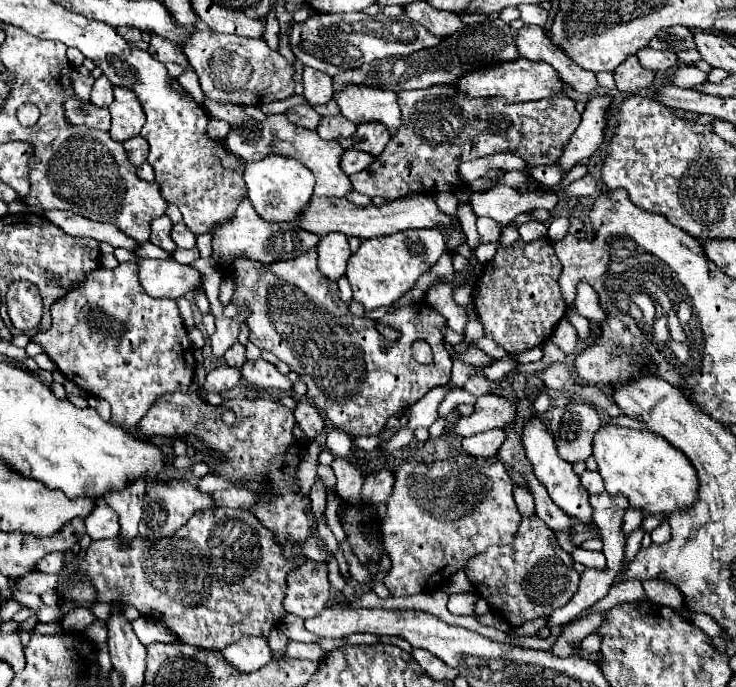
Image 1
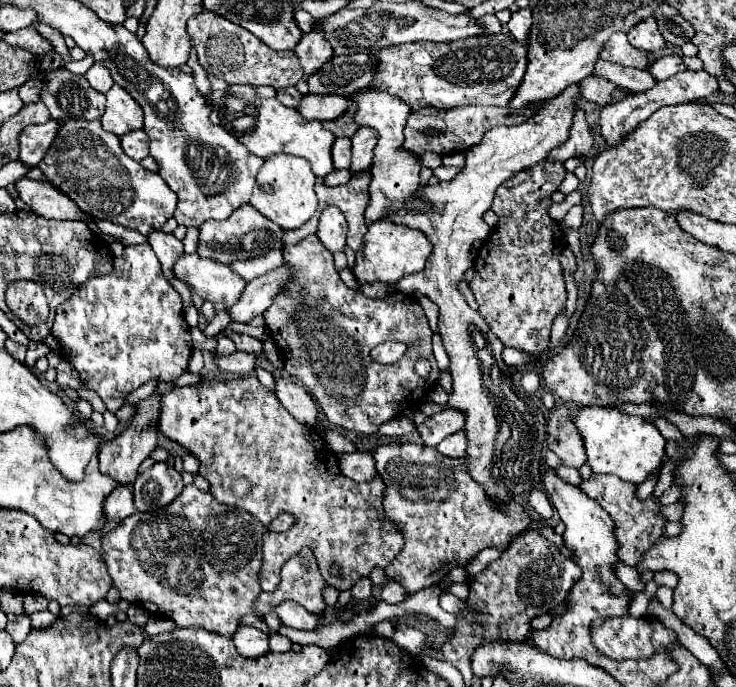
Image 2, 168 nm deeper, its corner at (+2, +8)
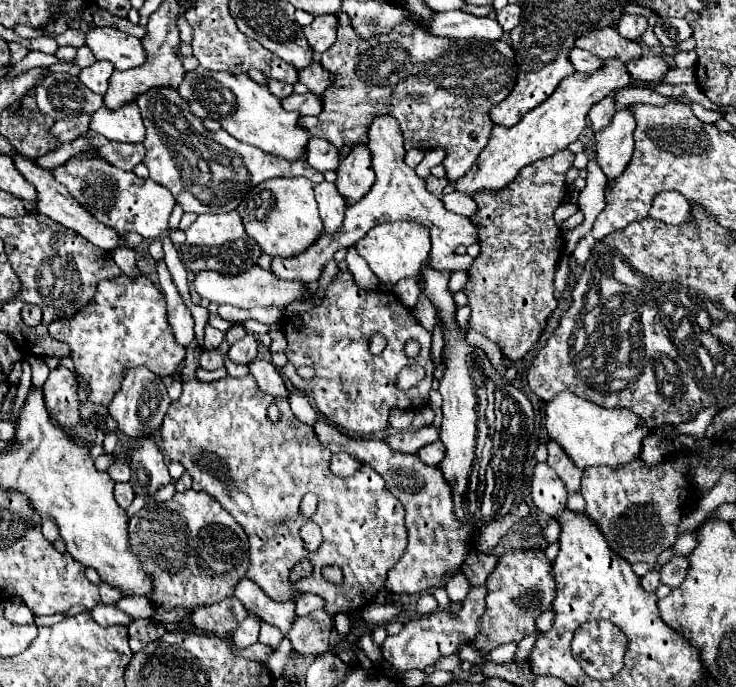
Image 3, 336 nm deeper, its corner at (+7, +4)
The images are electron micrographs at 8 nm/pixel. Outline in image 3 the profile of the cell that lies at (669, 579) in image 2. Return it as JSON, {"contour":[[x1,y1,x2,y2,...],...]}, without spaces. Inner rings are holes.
{"contour":[[674,556,662,568,662,574,660,574,660,582,668,584,670,588,678,588,684,578,686,578,686,558,682,558,682,556]]}

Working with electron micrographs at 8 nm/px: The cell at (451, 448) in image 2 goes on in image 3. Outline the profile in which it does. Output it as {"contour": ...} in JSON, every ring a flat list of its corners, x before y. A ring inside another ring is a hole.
{"contour":[[440,440,420,448,420,452,416,452,416,456,424,462,424,464,432,464,432,466,438,466,440,460,444,458,444,444]]}

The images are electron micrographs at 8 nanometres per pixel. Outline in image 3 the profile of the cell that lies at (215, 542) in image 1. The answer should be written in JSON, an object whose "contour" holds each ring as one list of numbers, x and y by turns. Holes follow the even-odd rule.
{"contour":[[188,490,184,494,174,494,166,502,150,500,138,514,130,520,130,546,132,552,140,558,142,568,148,570,156,580,156,592,152,592,152,604,174,608,186,606,192,612,198,606,208,606,220,602,228,596,234,596,236,580,246,576,250,566,248,558,248,538,240,524,216,502,214,496,206,492]]}

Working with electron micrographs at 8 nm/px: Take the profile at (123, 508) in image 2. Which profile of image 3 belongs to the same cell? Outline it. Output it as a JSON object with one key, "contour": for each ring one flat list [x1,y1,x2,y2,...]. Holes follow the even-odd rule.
{"contour":[[118,482,116,490,114,490,114,496,116,496,116,502,126,510,126,508,130,508,130,504,134,500,134,490,128,482]]}

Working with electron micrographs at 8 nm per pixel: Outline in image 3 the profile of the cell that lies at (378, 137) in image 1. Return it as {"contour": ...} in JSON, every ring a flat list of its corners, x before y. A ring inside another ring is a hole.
{"contour":[[366,146,352,148,352,152,344,158,344,162,340,162,336,174,338,174,336,188,340,196,344,196,346,204,352,206,358,200,362,200,374,184,370,150]]}

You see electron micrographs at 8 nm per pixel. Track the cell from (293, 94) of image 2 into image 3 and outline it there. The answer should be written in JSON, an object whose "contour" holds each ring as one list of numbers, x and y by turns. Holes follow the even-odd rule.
{"contour":[[268,80,268,88,274,92,274,96,278,96,280,100,284,96,290,96,292,94,292,86,290,84,284,84,280,80]]}

